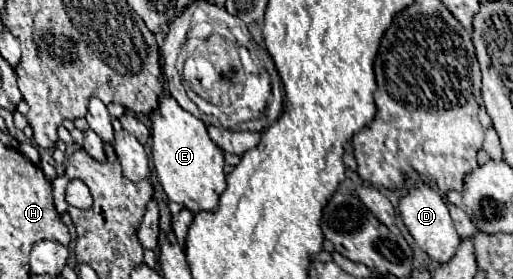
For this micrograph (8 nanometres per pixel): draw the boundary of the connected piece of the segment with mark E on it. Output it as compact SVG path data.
M169 95L163 97L159 107L151 111L149 121L153 137L153 165L169 201L181 203L193 213L215 209L219 195L225 189L223 151L211 141L205 123L181 109Z

